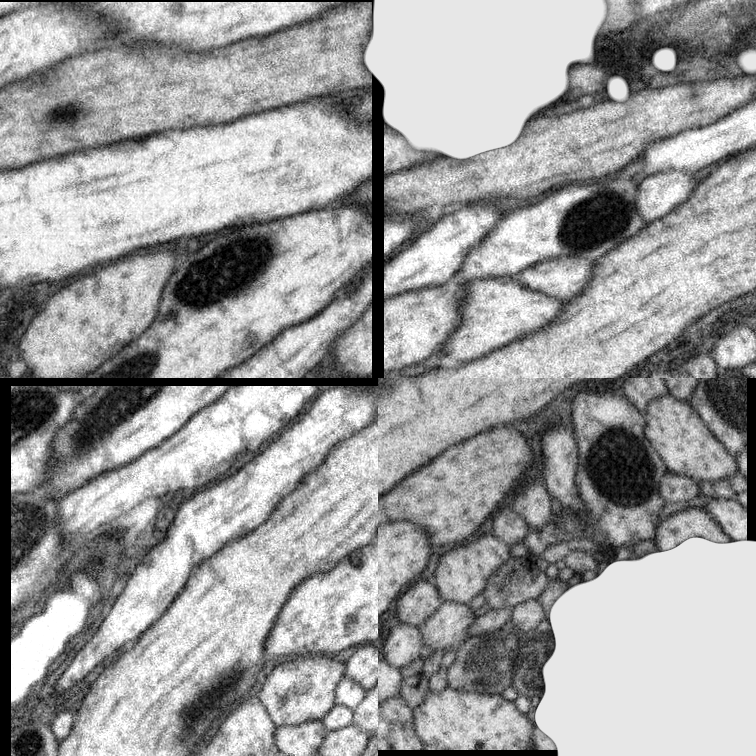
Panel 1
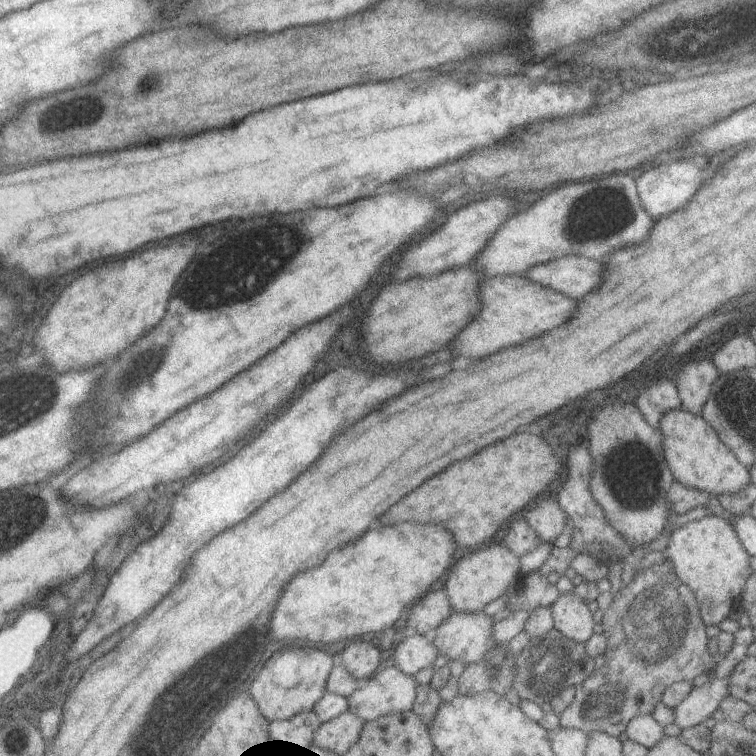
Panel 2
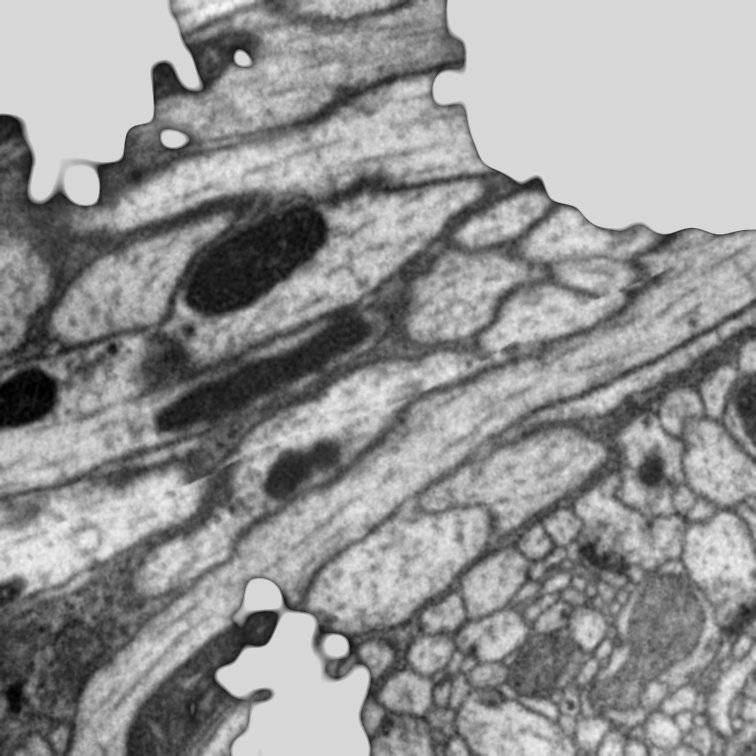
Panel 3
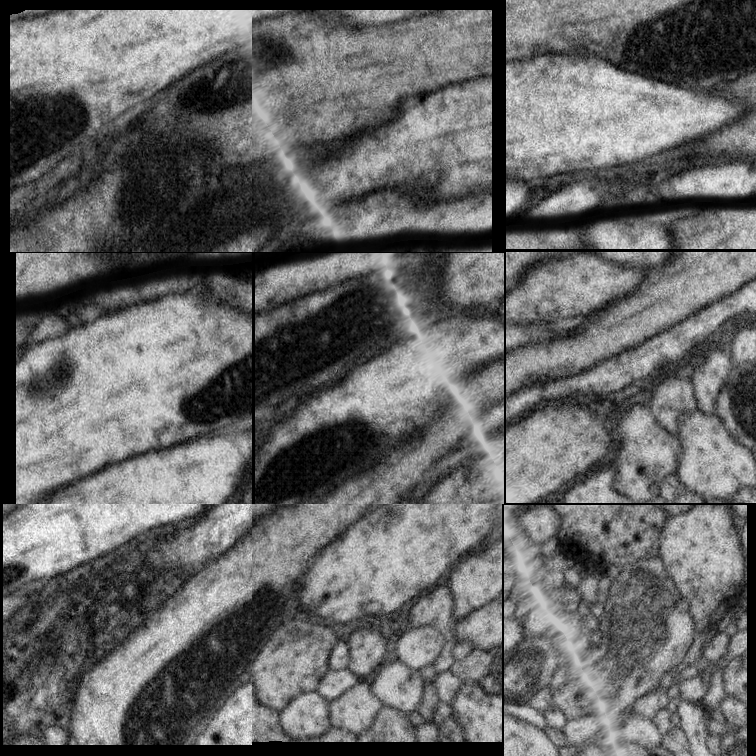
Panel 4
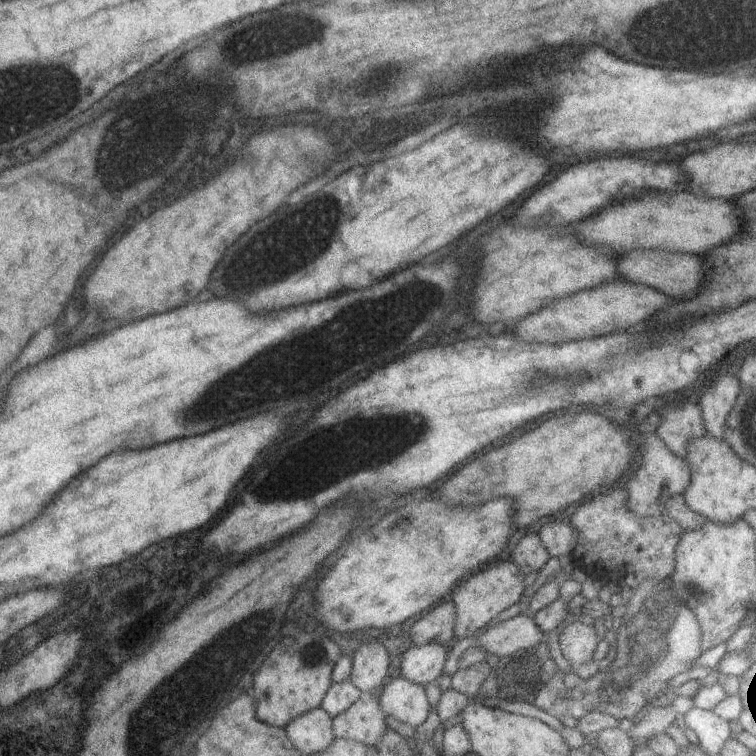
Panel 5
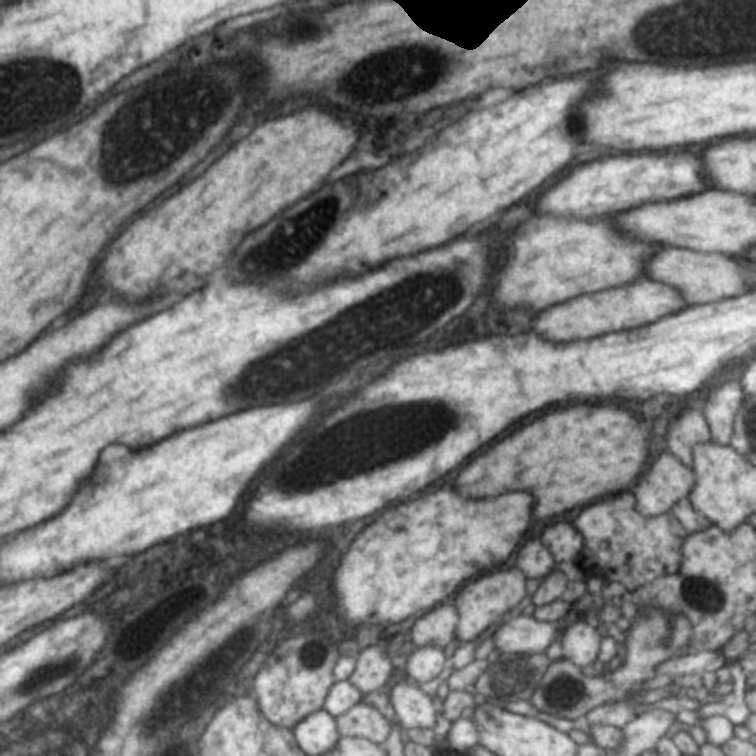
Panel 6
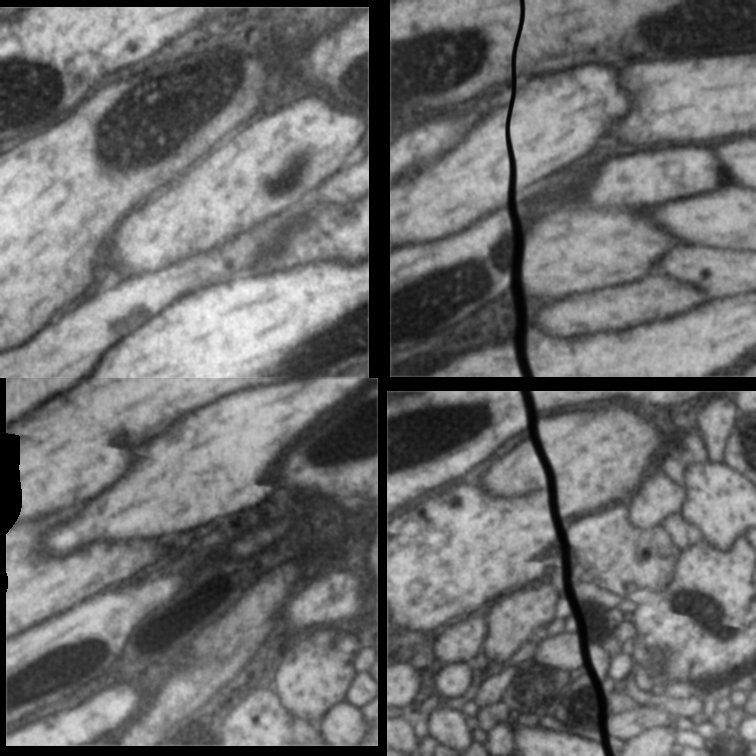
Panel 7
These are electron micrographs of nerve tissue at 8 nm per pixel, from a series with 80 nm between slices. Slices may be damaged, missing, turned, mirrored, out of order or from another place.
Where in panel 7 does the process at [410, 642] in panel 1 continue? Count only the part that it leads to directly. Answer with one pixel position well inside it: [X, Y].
[452, 682]

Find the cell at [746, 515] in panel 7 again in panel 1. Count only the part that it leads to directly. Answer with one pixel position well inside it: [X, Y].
[685, 445]

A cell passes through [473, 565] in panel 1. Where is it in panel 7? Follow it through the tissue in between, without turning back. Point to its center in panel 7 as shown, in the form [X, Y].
[513, 618]

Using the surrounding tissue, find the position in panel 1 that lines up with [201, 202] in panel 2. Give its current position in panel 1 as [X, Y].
[195, 203]

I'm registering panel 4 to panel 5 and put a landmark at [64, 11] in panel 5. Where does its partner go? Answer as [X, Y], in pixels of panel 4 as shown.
[77, 31]

